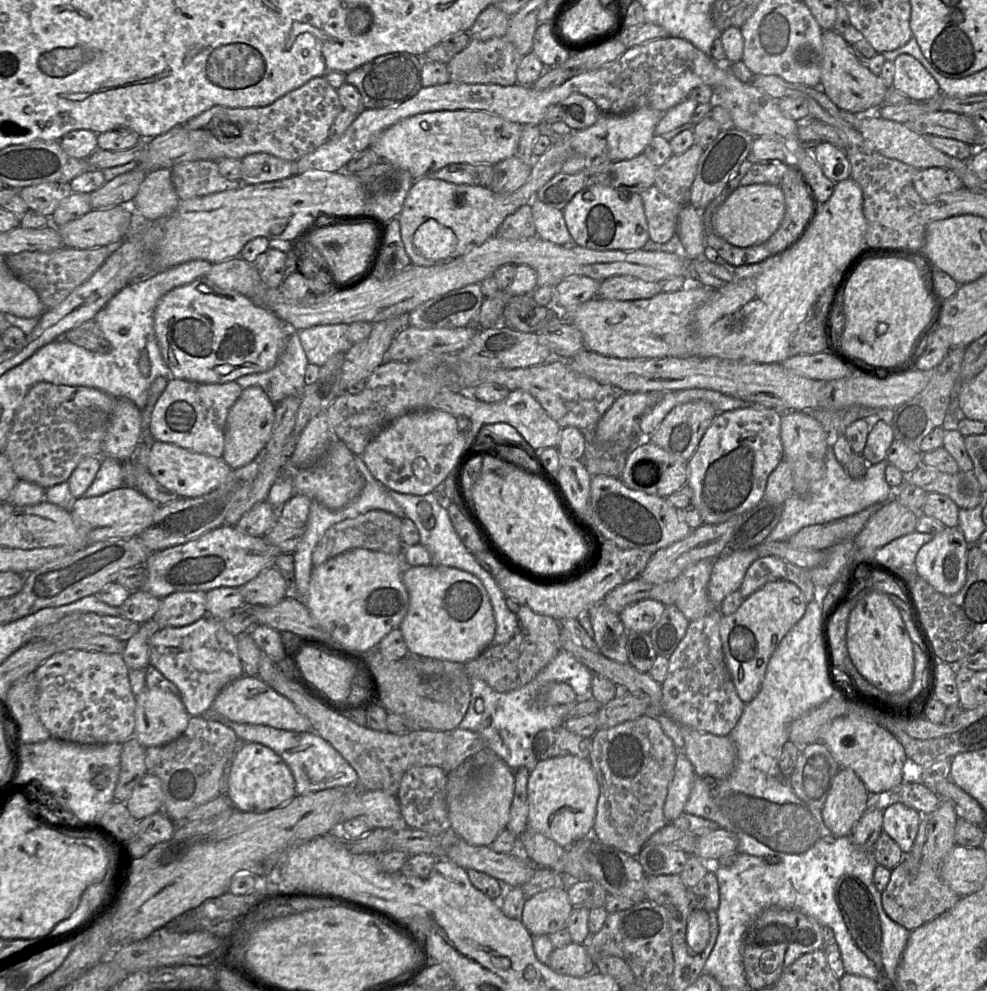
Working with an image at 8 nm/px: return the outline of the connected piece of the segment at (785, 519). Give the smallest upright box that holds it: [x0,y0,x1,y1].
[766,441,895,541]

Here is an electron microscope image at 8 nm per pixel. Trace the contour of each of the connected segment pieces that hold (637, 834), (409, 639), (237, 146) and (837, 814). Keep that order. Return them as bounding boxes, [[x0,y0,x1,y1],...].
[[589,714,679,857],[399,562,496,664],[186,77,343,161],[822,768,870,837]]

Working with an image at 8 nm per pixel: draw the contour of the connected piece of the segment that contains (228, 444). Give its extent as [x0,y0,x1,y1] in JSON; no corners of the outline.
[223,386,276,469]

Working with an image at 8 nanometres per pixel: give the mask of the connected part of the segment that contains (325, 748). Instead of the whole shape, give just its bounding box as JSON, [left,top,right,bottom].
[201,710,358,795]

